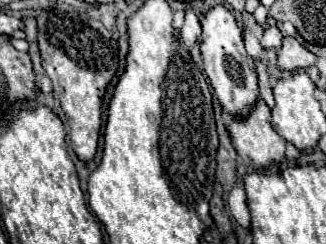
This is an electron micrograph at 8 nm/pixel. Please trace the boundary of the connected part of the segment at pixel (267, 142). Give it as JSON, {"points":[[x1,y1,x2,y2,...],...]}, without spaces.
{"points":[[258,101,256,107,252,109,250,117,248,119,236,119,232,117,230,119,230,137,232,137,232,145,234,149,238,151,238,155,244,159,244,163,256,171,272,165,272,163,282,163,286,157,284,157,284,147,286,147,286,141,272,129,272,123,270,123,270,109,266,107,264,101]]}

